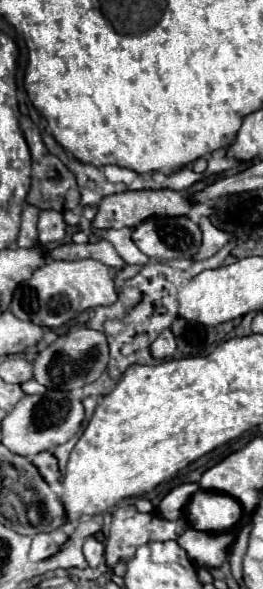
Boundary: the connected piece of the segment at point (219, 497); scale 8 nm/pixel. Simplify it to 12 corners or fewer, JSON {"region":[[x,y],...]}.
{"region":[[197,491],[187,519],[199,531],[223,533],[243,509],[225,493]]}

